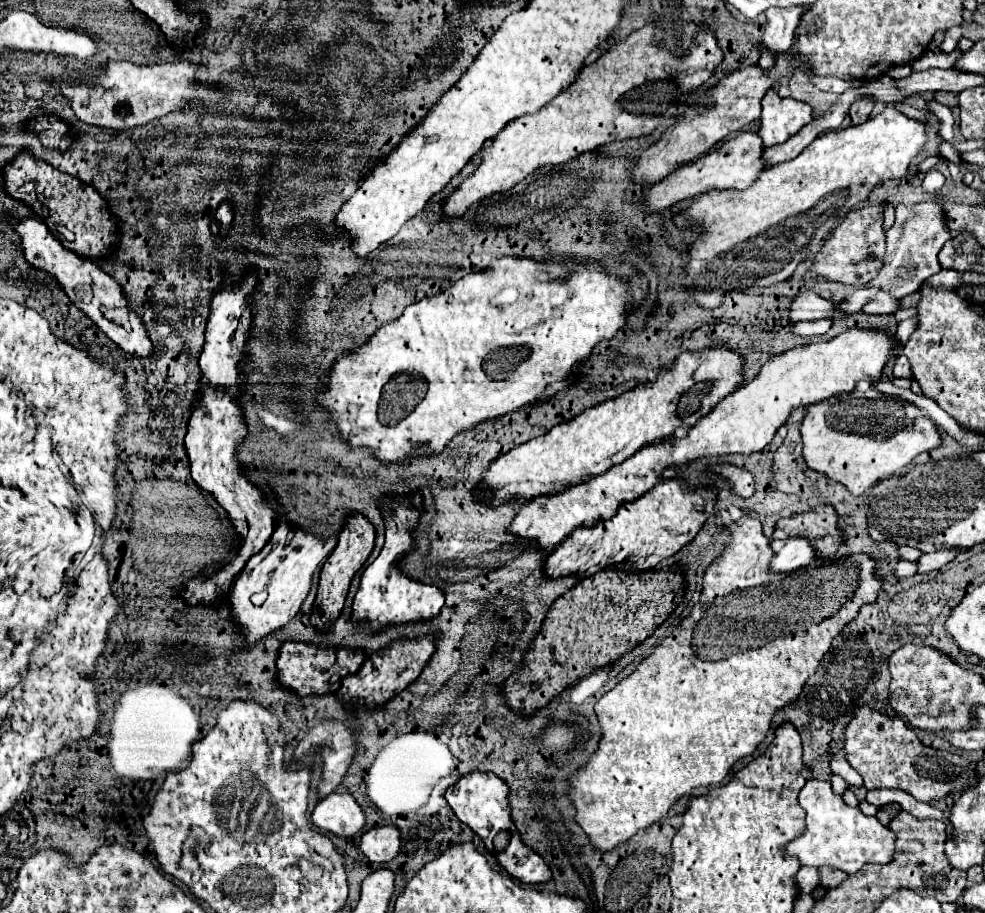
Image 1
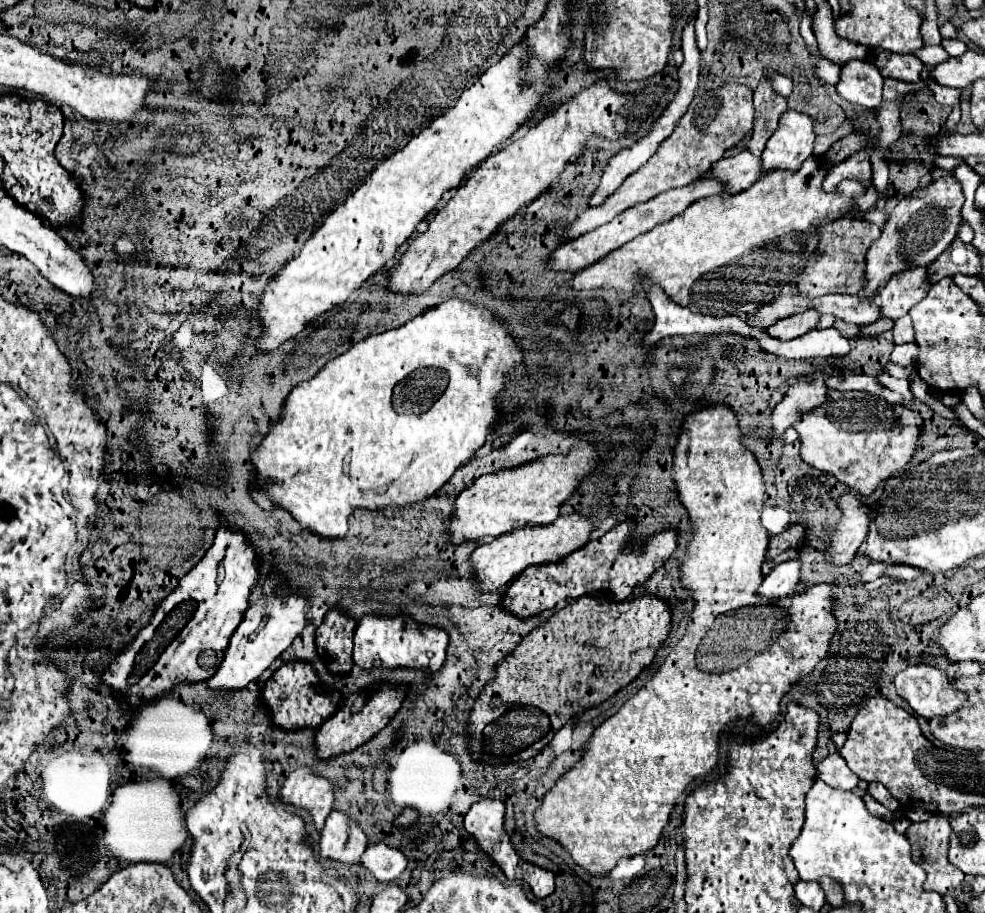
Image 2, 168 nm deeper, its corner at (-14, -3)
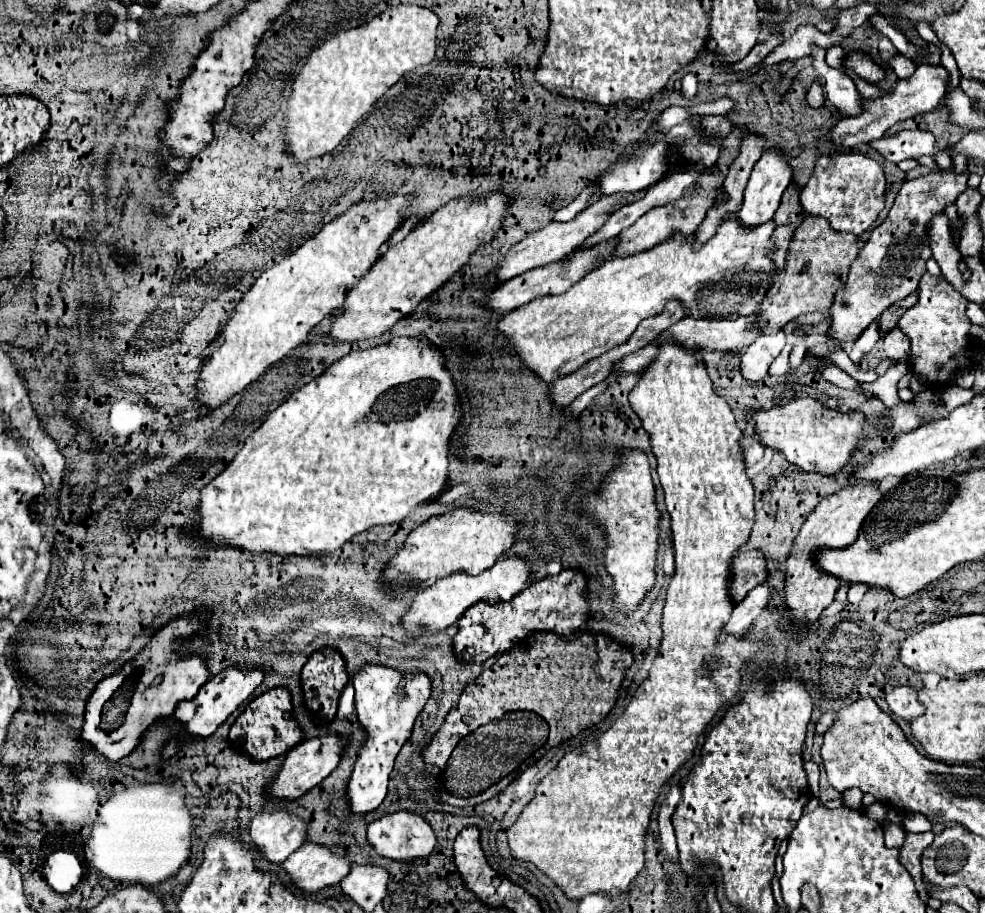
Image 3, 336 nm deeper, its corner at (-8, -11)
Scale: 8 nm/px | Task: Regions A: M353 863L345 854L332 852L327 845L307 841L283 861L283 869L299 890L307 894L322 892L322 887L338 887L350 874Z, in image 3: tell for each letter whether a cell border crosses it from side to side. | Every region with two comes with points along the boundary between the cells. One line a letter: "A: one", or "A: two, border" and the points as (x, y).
A: one

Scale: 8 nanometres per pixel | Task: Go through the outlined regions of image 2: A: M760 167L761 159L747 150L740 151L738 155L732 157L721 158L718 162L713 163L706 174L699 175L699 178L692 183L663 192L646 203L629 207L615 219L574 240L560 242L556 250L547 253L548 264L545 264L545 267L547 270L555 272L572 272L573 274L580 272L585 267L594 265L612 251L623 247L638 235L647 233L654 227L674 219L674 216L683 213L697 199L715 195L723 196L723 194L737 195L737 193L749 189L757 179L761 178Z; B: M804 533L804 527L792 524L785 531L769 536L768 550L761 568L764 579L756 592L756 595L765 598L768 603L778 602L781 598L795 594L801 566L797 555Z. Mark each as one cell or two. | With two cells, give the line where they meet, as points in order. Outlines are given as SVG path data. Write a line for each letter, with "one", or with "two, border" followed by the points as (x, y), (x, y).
A: two, border (698, 178), (713, 178), (717, 180), (722, 185), (723, 193)
B: two, border (796, 560), (792, 558), (778, 562), (765, 576)

